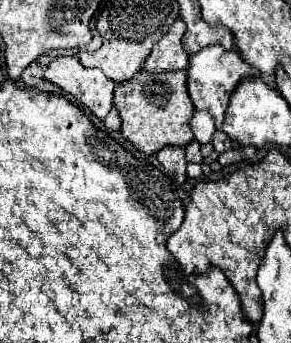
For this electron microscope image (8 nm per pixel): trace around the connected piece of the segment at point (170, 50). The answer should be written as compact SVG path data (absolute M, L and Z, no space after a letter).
M175 20L169 32L153 46L151 54L143 64L143 70L153 74L167 70L185 70L189 54L181 46L183 34L185 34L185 24L181 20Z

